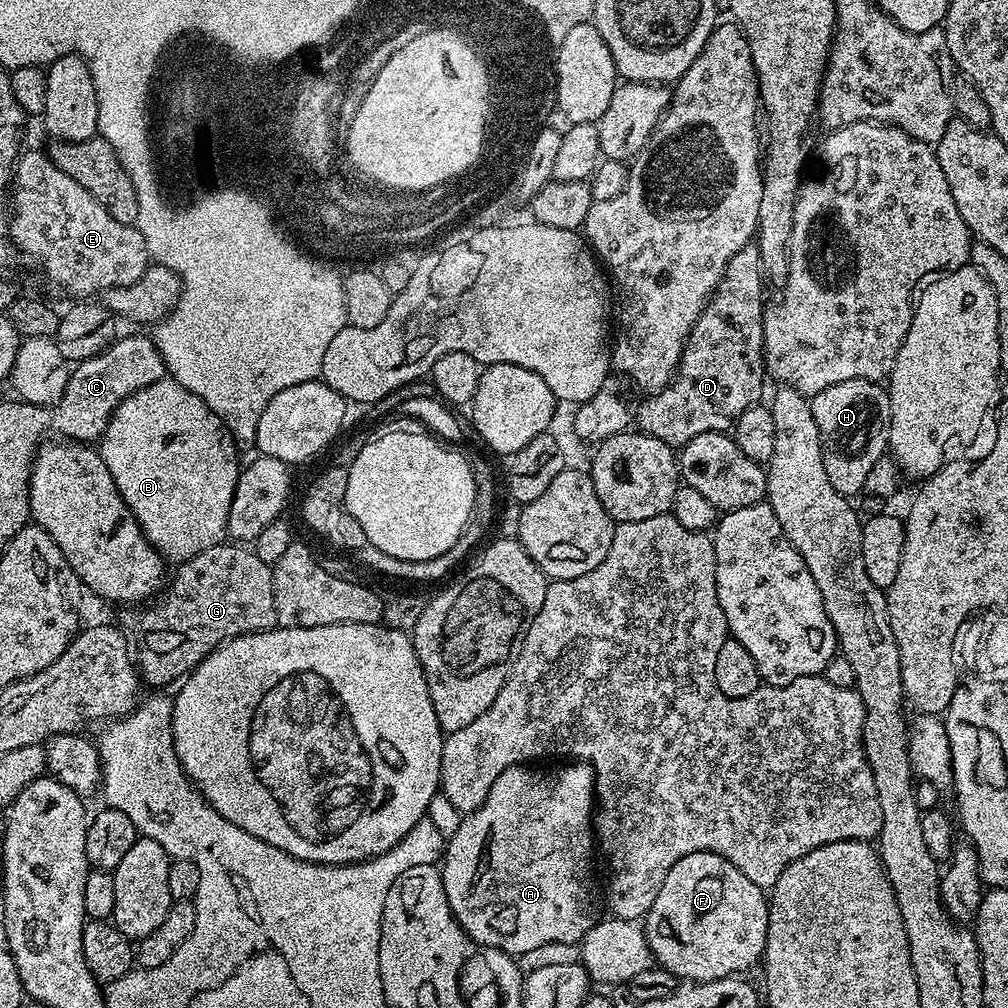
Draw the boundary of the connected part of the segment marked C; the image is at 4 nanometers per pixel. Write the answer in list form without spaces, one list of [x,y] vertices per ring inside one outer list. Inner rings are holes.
[[[147,335],[124,336],[112,341],[105,352],[94,358],[79,361],[71,369],[64,399],[55,405],[57,433],[77,442],[96,442],[104,434],[112,411],[123,402],[131,392],[137,392],[147,384],[165,379],[166,369],[162,354]]]

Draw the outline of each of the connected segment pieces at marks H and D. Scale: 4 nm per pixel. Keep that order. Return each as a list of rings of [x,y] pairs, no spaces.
[[[871,380],[838,382],[838,386],[830,386],[811,397],[810,403],[830,486],[849,498],[855,497],[855,492],[863,493],[872,467],[888,452],[892,407],[887,391]]]
[[[749,242],[730,258],[716,291],[708,297],[692,333],[688,336],[680,355],[680,364],[676,367],[676,375],[665,387],[645,395],[644,401],[634,408],[634,420],[639,431],[658,438],[673,446],[683,446],[690,443],[698,434],[707,432],[727,433],[736,423],[736,419],[754,404],[761,403],[760,391],[766,381],[766,369],[762,363],[764,350],[764,316],[760,298],[764,294],[766,273],[760,257],[760,245]]]

